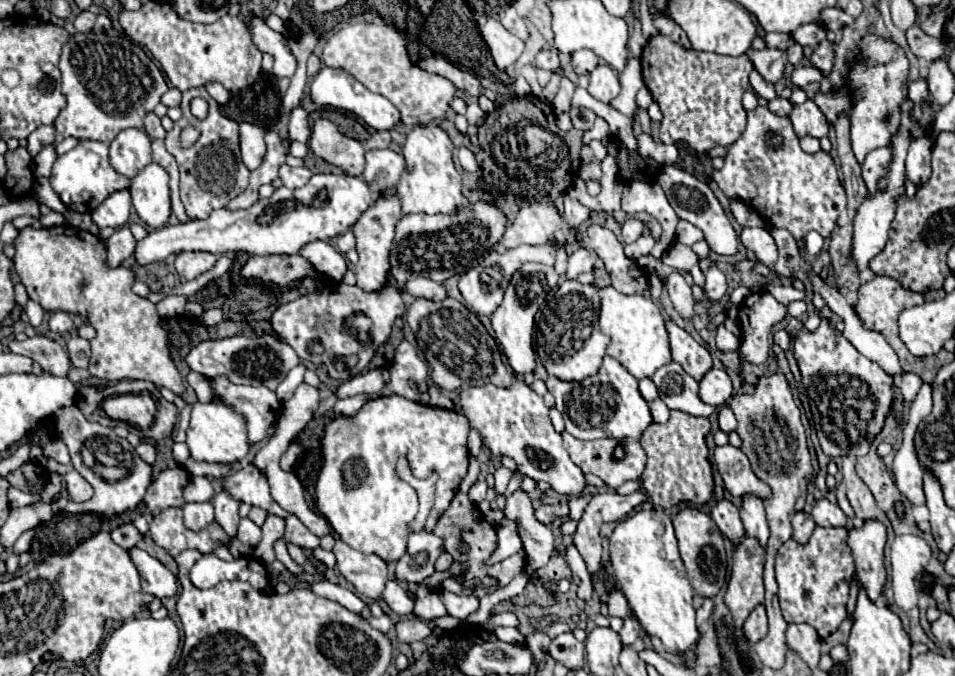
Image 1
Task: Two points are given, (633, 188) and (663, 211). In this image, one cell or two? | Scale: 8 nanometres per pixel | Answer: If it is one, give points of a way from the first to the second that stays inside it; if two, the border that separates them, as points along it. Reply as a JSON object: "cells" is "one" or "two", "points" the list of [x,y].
{"cells":"one","points":[[665,209]]}

